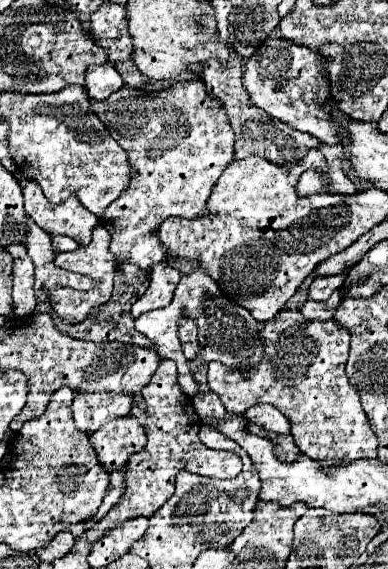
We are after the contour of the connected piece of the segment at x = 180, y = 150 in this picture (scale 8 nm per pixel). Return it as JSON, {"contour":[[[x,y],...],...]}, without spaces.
{"contour":[[[201,80],[189,82],[175,82],[171,88],[159,92],[141,92],[131,86],[123,86],[121,90],[113,92],[105,102],[93,102],[93,112],[101,118],[107,126],[111,136],[121,144],[127,152],[131,166],[135,168],[137,176],[131,180],[129,187],[124,190],[115,202],[111,202],[103,216],[103,226],[111,234],[111,252],[117,264],[129,262],[139,266],[145,272],[151,272],[161,260],[165,260],[165,248],[157,238],[157,230],[161,222],[169,216],[181,218],[199,218],[207,214],[207,200],[217,184],[217,178],[229,166],[233,156],[233,142],[235,132],[229,124],[227,110],[223,108],[219,98],[213,98]]]}

